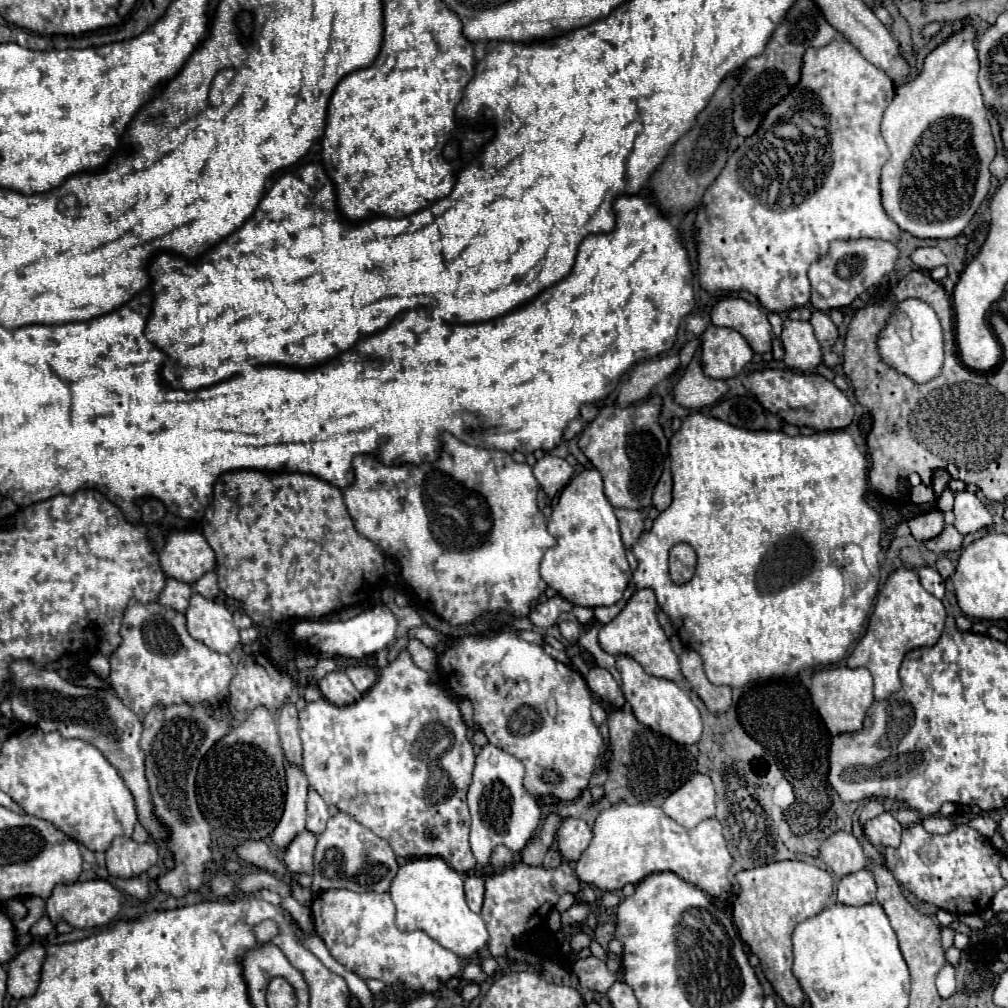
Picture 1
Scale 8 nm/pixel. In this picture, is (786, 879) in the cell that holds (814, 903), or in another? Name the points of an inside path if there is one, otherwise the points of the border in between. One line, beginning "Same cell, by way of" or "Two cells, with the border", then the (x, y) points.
Same cell, by way of (815, 899)

